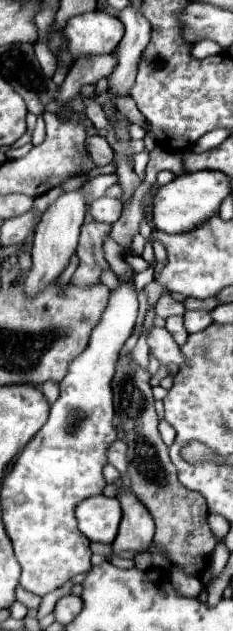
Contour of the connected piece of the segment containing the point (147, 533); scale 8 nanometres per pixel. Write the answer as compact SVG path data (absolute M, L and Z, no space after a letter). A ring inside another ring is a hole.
M124 481L124 489L118 493L124 517L122 517L118 535L112 543L114 555L122 551L144 553L150 549L152 537L154 537L154 521L150 519L150 513L142 507L142 503L140 505L136 503L134 495L126 491L128 491L128 483Z

